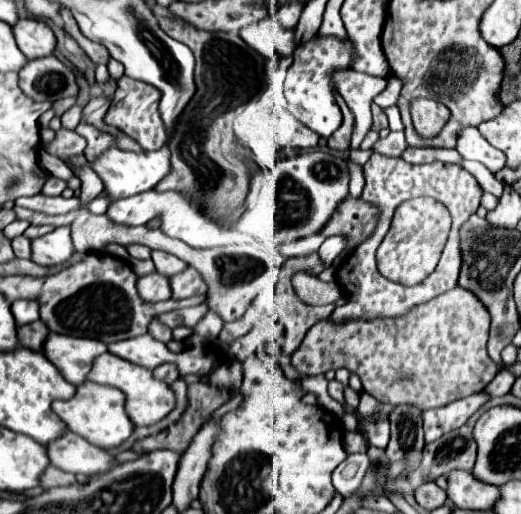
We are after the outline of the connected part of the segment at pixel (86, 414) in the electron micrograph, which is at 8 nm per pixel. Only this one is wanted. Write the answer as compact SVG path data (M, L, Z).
M85 381L81 387L77 387L77 393L69 401L53 401L53 411L65 421L69 431L85 437L93 445L99 445L103 449L115 449L121 443L125 443L133 431L135 425L129 419L125 411L125 395L115 387L105 387L99 383Z

